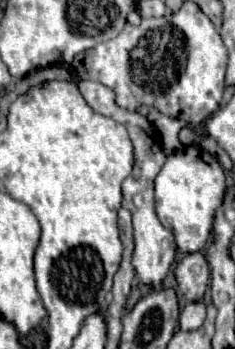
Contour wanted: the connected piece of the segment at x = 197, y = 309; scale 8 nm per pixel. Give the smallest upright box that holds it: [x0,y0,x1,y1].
[180,303,206,331]

